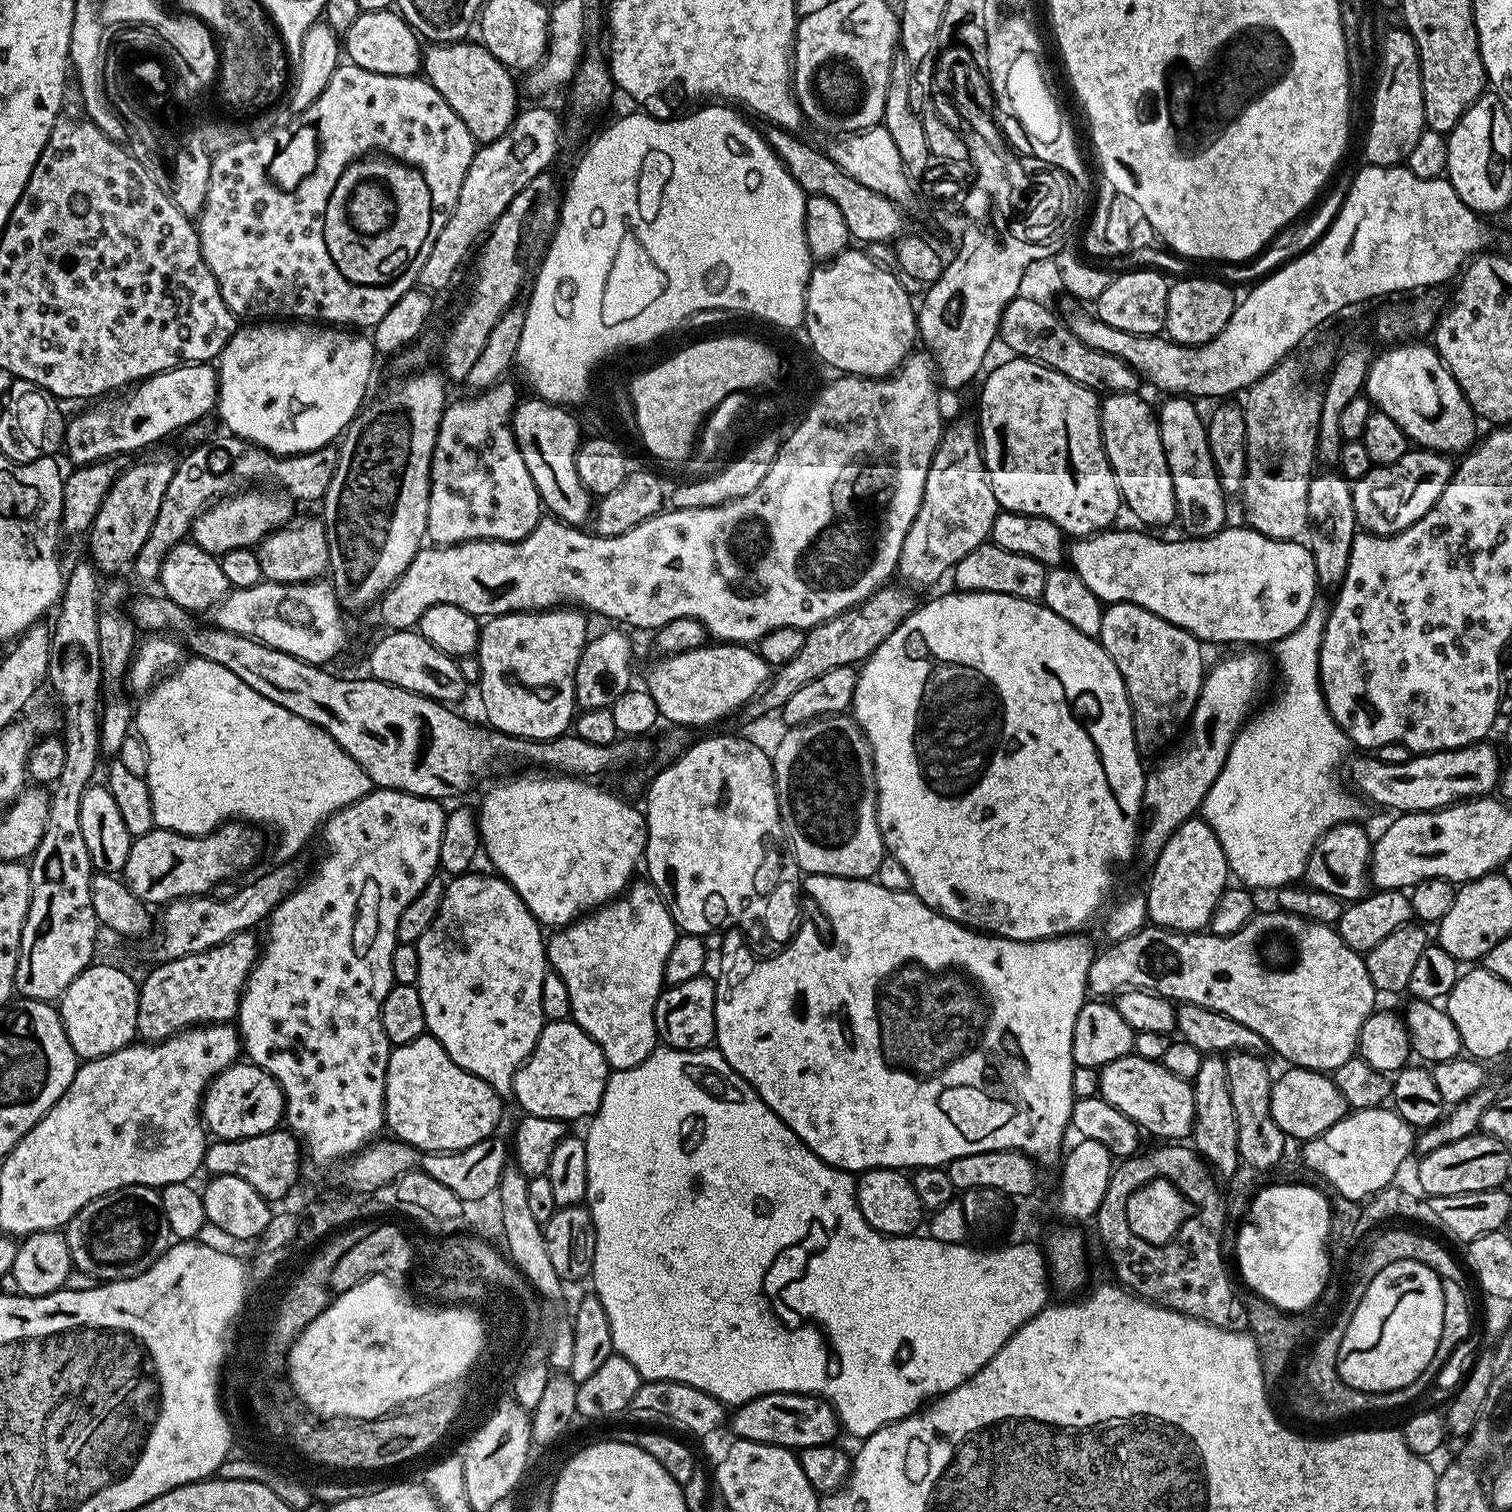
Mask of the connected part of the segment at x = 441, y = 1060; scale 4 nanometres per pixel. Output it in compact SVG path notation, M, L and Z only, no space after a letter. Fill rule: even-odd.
M430 1035L393 1047L384 1087L384 1114L391 1135L424 1154L461 1152L497 1131L502 1098L482 1078L462 1070Z

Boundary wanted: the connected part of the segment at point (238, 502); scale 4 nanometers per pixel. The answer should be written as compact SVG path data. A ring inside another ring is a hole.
M241 490L222 500L217 500L215 504L208 505L192 523L191 543L219 558L230 550L252 548L268 533L285 527L293 519L294 513L291 508L293 505L283 495L271 496L264 491L268 490Z

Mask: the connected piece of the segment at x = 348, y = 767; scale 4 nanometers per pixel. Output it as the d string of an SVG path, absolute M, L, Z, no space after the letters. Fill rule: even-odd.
M188 658L179 666L172 669L163 680L156 683L151 690L143 693L141 704L137 703L134 708L134 732L144 744L145 754L148 755L148 772L146 779L150 790L150 802L154 810L154 825L158 828L165 828L171 832L177 832L183 836L205 836L208 832L219 828L221 824L229 822L247 822L252 826L259 826L261 829L269 828L272 836L272 856L276 862L292 862L297 858L300 847L311 838L317 835L324 821L328 820L338 810L358 802L365 794L373 791L374 785L366 770L346 750L334 742L332 735L322 730L316 724L306 722L298 718L298 714L290 714L286 706L278 706L278 702L270 702L270 698L262 698L258 690L250 690L238 674L230 674L226 666L218 666L218 662L201 660L199 658Z

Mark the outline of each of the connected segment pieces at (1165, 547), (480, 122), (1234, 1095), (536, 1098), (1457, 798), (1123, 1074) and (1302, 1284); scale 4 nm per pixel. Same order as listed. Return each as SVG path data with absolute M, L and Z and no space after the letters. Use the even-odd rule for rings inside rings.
M1225 526L1219 532L1209 536L1179 538L1180 540L1159 540L1158 537L1147 536L1144 532L1112 532L1113 530L1105 530L1083 538L1073 539L1067 545L1066 560L1070 567L1076 571L1078 578L1082 578L1082 582L1086 582L1086 586L1090 586L1090 590L1094 590L1096 597L1105 605L1137 604L1154 614L1158 614L1158 618L1166 618L1166 622L1184 628L1201 642L1209 640L1212 644L1240 644L1236 646L1268 644L1268 646L1272 646L1275 645L1277 640L1286 638L1286 634L1298 630L1298 626L1302 626L1302 622L1306 622L1306 614L1310 612L1310 606L1318 599L1318 585L1316 583L1312 549L1308 547L1307 543L1301 542L1299 539L1275 540L1258 534L1258 530L1253 528L1239 527Z
M432 42L423 49L422 52L422 72L426 79L432 83L434 90L446 98L450 110L462 118L466 124L466 130L470 130L473 140L477 142L487 142L496 140L516 119L518 107L516 107L516 84L512 81L513 73L502 62L498 62L484 49L484 45L479 42L453 42L442 44Z
M1233 1051L1227 1057L1228 1081L1230 1082L1230 1098L1234 1102L1234 1114L1238 1122L1238 1146L1240 1159L1252 1170L1275 1169L1285 1159L1284 1131L1274 1122L1270 1114L1270 1090L1274 1079L1268 1073L1268 1064L1259 1055L1251 1052ZM1284 1156L1284 1157L1283 1157Z
M550 1020L540 1032L534 1050L516 1071L512 1096L527 1115L571 1122L583 1116L591 1117L599 1110L609 1075L599 1044L595 1044L575 1020Z
M1477 742L1468 744L1464 748L1451 748L1445 752L1426 752L1412 754L1406 762L1394 762L1387 764L1377 759L1372 754L1360 754L1360 757L1352 764L1351 787L1365 801L1373 800L1376 804L1385 804L1393 808L1393 813L1403 814L1406 812L1432 812L1435 808L1446 808L1449 804L1471 800L1477 796L1487 796L1500 783L1502 771L1502 756L1489 742Z
M1129 1054L1104 1065L1098 1073L1098 1096L1121 1111L1140 1130L1148 1131L1152 1136L1161 1136L1164 1142L1180 1142L1191 1133L1196 1120L1191 1083L1178 1078L1178 1074L1170 1074L1161 1061Z
M1277 1182L1259 1189L1250 1202L1248 1217L1236 1236L1236 1260L1240 1263L1245 1282L1249 1284L1247 1287L1276 1309L1288 1314L1310 1307L1328 1284L1328 1231L1332 1220L1329 1197L1310 1186Z

